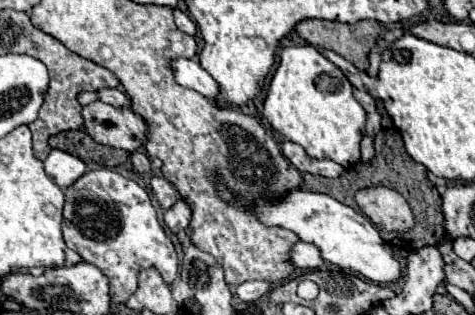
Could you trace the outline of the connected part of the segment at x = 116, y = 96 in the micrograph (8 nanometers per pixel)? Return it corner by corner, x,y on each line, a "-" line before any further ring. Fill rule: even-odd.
107,87
107,89
97,91
97,95
99,95
99,99
103,103
109,103
113,107
127,107
129,105
129,97
121,89
109,89

